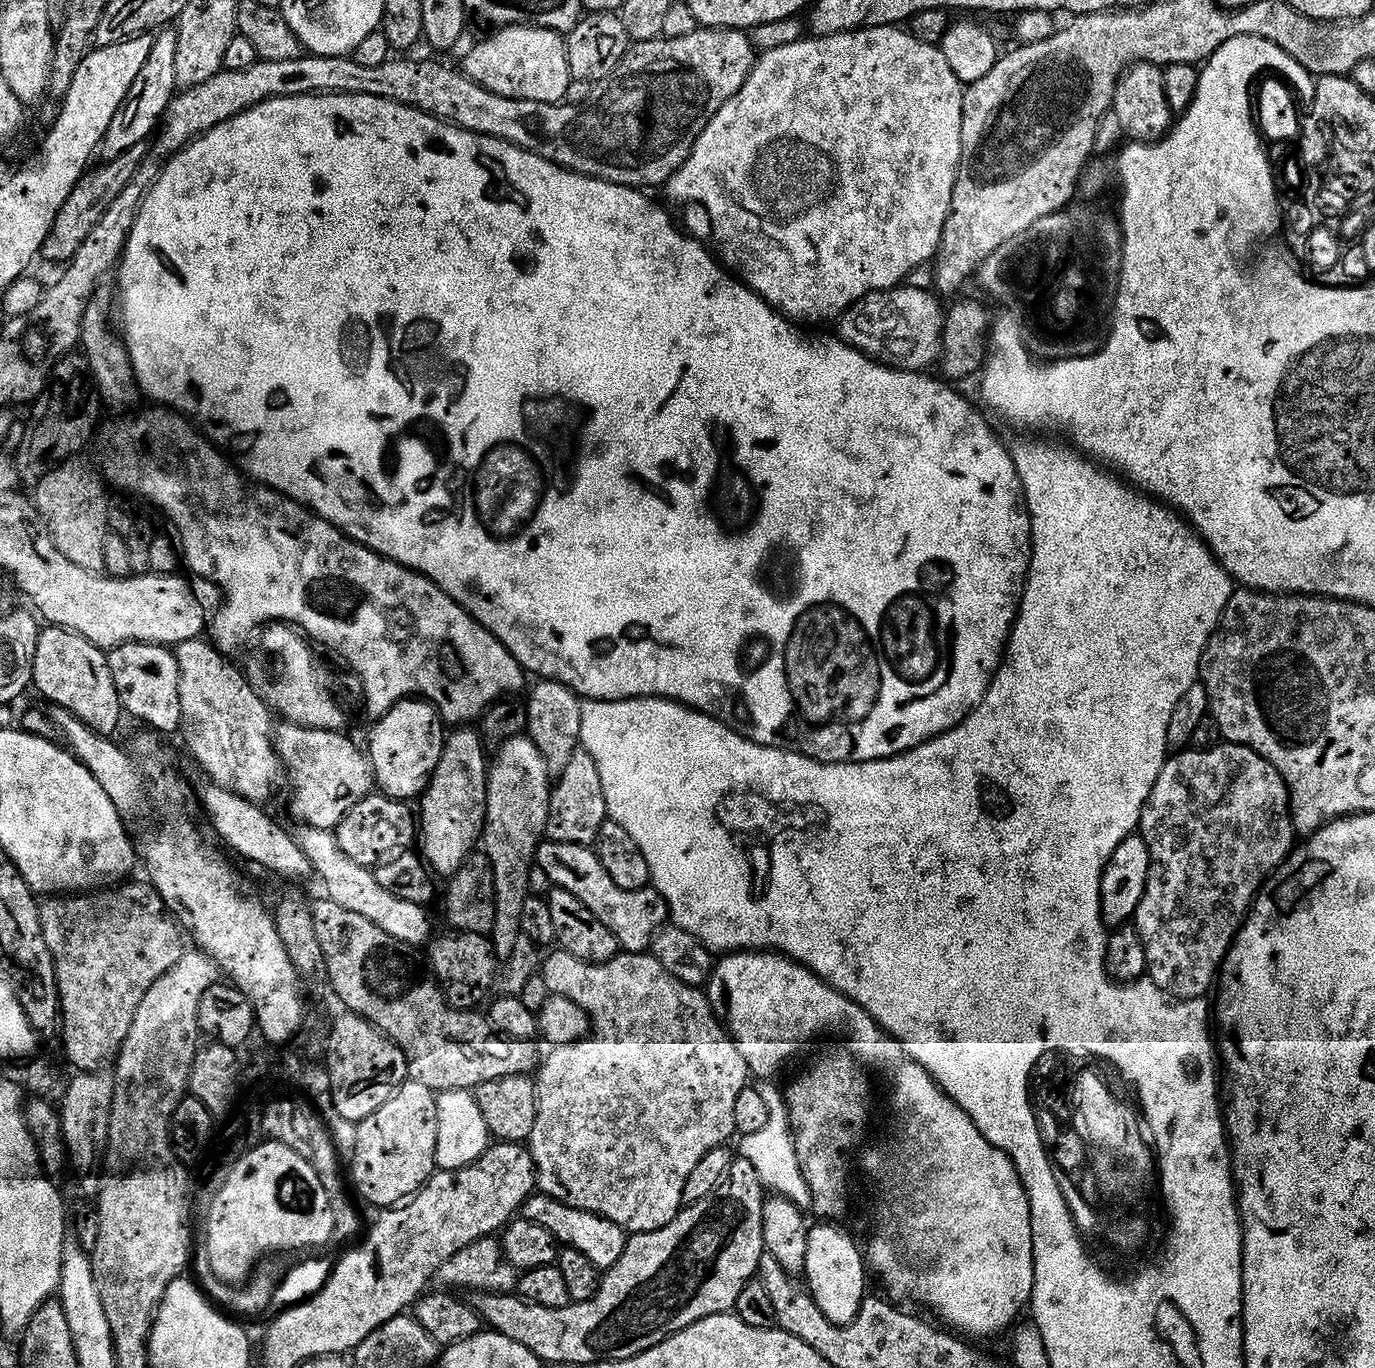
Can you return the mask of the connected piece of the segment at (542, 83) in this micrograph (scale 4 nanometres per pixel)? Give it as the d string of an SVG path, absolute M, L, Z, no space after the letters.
M508 26L489 38L485 44L480 44L464 60L463 75L473 80L478 86L498 94L502 98L511 100L525 100L535 104L559 105L560 99L574 87L571 76L570 62L568 61L568 45L565 37L558 32L551 32L545 28L531 26Z

